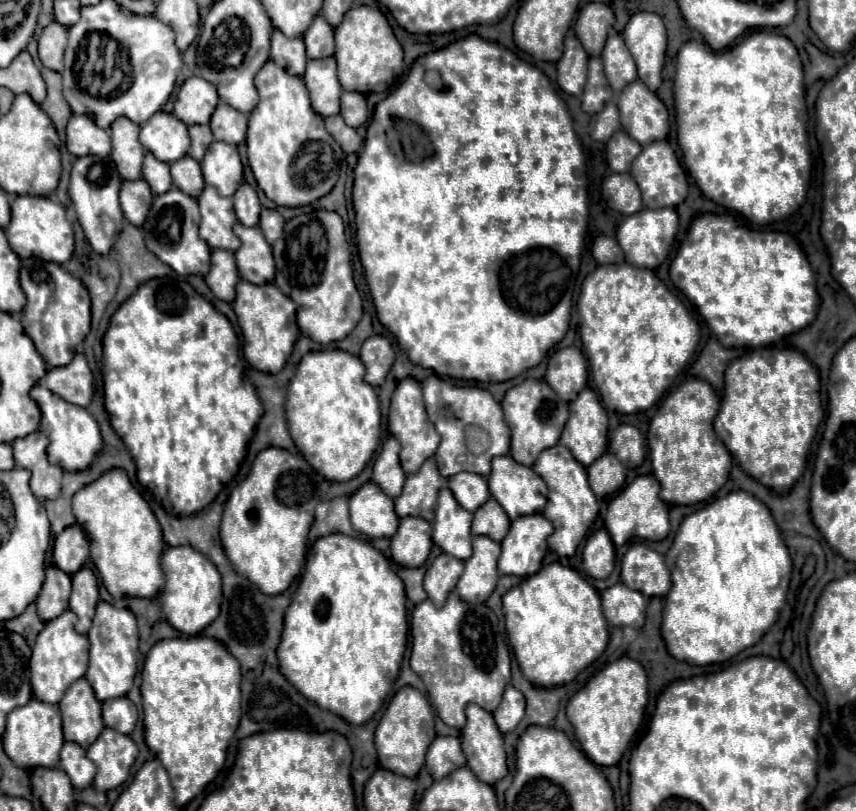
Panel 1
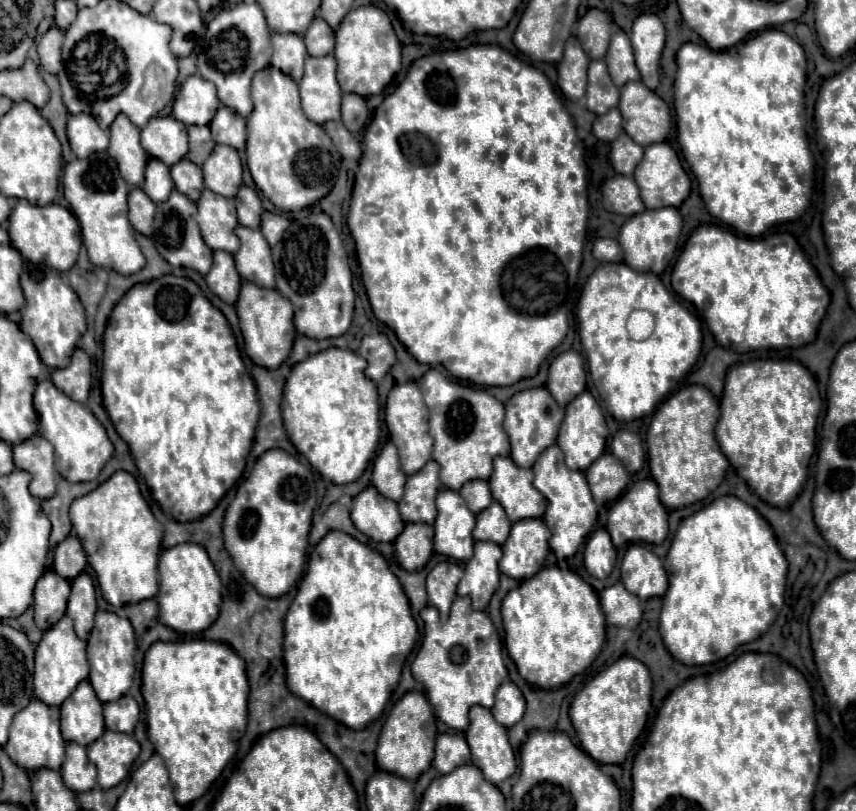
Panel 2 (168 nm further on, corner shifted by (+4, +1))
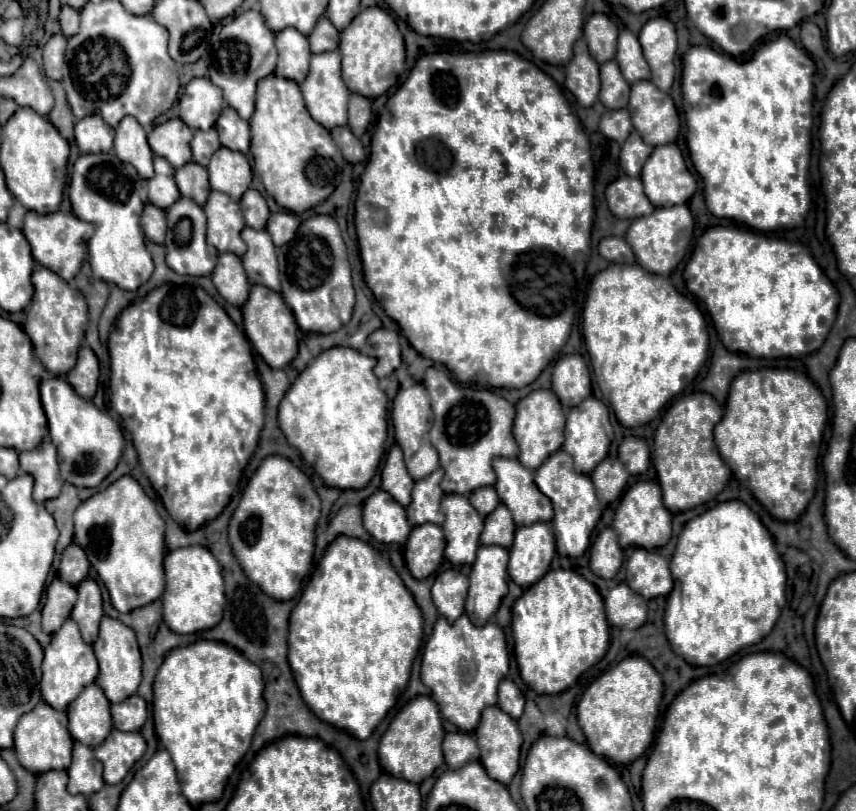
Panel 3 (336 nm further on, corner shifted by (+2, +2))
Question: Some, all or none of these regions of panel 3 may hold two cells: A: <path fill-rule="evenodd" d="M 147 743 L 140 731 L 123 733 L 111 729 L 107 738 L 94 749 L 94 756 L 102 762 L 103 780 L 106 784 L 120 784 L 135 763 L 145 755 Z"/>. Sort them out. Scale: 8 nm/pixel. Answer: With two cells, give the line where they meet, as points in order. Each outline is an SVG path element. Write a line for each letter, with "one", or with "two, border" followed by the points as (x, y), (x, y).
A: one

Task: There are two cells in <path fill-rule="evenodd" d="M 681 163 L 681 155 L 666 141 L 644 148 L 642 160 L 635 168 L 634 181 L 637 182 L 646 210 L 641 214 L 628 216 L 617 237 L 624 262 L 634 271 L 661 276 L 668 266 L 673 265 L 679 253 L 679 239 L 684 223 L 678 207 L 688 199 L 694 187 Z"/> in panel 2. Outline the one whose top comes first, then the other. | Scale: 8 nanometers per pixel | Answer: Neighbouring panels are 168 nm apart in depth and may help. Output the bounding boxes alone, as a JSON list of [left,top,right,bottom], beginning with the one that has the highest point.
[[634,142,694,210],[617,206,683,276]]

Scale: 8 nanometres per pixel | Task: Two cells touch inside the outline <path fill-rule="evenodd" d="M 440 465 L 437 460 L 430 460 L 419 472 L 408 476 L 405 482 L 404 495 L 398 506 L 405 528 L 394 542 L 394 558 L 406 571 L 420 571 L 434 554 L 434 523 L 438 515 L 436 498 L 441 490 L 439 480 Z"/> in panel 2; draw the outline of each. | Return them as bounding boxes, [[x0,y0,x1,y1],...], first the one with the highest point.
[[398,460,441,526],[394,523,434,571]]

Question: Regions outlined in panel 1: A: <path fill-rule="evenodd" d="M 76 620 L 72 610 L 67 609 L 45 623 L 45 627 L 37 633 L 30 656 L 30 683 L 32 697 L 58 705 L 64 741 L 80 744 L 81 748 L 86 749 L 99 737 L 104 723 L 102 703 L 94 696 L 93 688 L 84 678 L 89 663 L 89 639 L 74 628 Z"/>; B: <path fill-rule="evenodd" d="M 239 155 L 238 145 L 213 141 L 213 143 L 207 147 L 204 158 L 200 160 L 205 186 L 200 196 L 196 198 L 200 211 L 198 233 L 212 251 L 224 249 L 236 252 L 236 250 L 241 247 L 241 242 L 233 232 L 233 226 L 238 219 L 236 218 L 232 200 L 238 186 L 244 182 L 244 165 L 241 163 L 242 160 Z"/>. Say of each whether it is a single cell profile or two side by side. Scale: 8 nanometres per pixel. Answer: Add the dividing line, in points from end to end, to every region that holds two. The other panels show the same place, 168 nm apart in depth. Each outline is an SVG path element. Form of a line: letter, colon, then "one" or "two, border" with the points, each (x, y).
A: two, border (83, 677), (79, 677), (64, 691), (58, 704)
B: two, border (205, 185), (211, 184), (222, 195), (231, 197)

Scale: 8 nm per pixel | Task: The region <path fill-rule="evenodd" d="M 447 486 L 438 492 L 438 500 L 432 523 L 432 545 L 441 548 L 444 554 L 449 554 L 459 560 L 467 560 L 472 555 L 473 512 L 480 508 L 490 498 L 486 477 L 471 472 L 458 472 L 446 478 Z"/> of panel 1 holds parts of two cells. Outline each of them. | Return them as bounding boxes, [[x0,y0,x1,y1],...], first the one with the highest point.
[[446,472,490,512],[432,487,473,560]]

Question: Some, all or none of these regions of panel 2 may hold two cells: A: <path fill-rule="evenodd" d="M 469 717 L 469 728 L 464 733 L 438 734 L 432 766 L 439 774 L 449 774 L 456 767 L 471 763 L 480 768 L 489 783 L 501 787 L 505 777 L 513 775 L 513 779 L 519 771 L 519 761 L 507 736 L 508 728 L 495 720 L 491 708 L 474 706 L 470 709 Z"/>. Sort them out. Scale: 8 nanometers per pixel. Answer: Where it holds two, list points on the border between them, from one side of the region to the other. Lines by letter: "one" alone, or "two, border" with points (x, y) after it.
A: two, border (463, 733), (470, 750), (469, 762)

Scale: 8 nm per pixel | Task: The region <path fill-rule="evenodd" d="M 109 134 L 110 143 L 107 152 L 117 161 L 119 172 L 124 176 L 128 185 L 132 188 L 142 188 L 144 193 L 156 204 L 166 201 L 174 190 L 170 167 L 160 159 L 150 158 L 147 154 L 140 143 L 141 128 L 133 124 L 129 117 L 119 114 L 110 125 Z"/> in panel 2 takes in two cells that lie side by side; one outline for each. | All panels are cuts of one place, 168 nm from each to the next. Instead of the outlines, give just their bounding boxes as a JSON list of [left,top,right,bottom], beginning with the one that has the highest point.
[[107,114,149,188],[140,158,174,204]]

